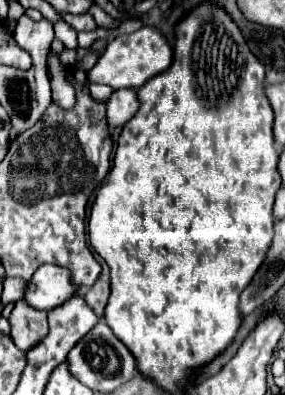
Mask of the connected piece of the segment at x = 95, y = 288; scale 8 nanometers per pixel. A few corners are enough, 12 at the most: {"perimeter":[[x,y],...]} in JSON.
{"perimeter":[[103,272],[83,296],[103,318],[109,300],[109,274]]}

